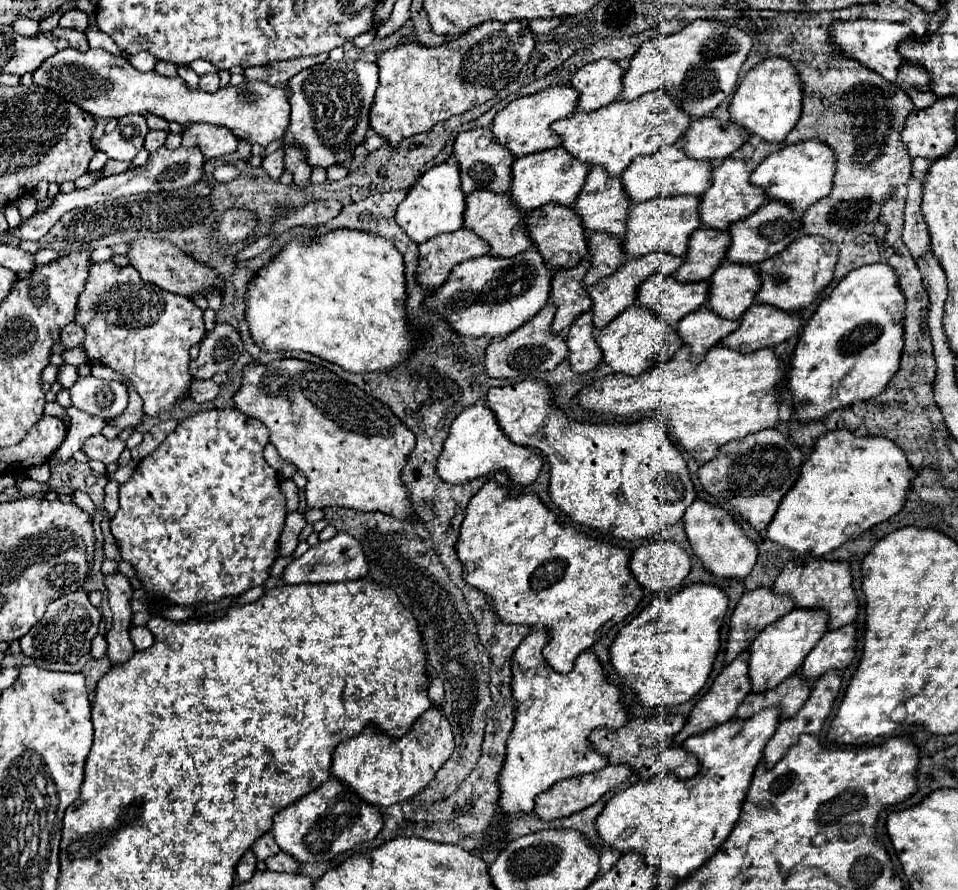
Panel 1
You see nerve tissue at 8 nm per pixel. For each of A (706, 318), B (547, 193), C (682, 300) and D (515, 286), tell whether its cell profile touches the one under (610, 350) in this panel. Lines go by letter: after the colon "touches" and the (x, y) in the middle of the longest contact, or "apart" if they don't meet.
A: touches (680, 335)
B: apart
C: touches (656, 315)
D: apart

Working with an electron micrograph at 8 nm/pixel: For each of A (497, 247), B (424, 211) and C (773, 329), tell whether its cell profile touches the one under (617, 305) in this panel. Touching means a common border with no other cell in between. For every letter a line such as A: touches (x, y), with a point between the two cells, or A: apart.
A: apart
B: apart
C: apart

